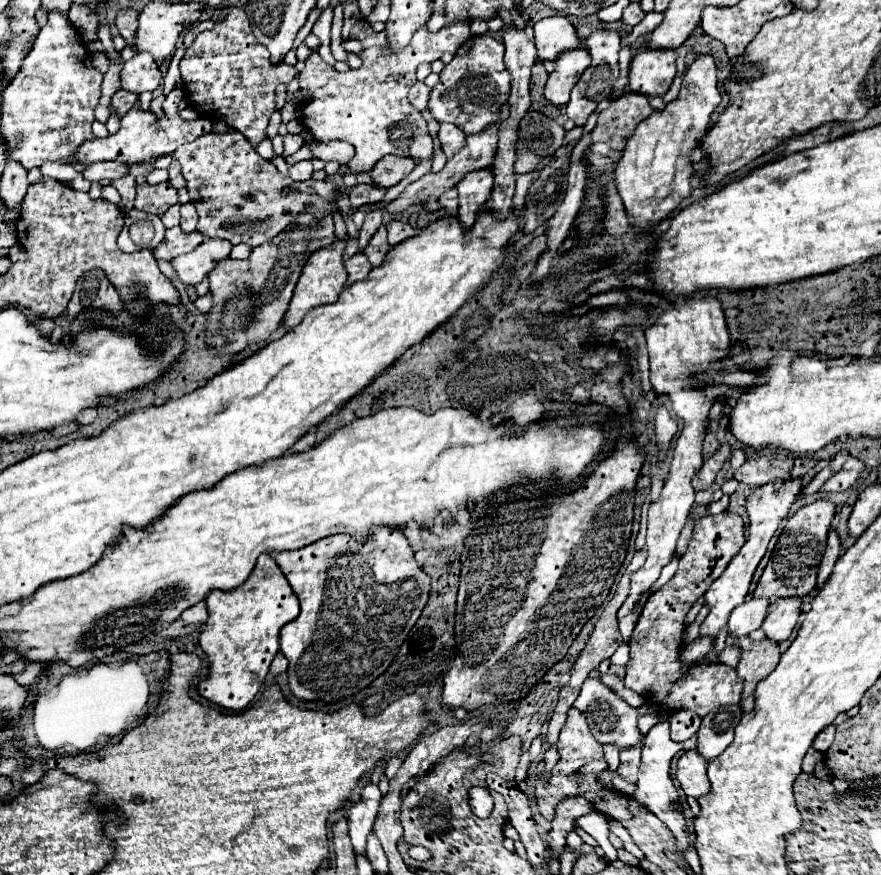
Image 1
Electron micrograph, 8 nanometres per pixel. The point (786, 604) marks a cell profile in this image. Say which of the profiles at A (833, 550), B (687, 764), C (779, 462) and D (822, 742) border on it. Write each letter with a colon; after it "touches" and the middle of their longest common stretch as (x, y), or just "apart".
A: apart
B: apart
C: apart
D: apart

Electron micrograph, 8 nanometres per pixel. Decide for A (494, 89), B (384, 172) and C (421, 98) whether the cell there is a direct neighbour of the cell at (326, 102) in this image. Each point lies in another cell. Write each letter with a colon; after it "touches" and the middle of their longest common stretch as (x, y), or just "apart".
A: touches (461, 45)
B: touches (396, 155)
C: touches (408, 98)

